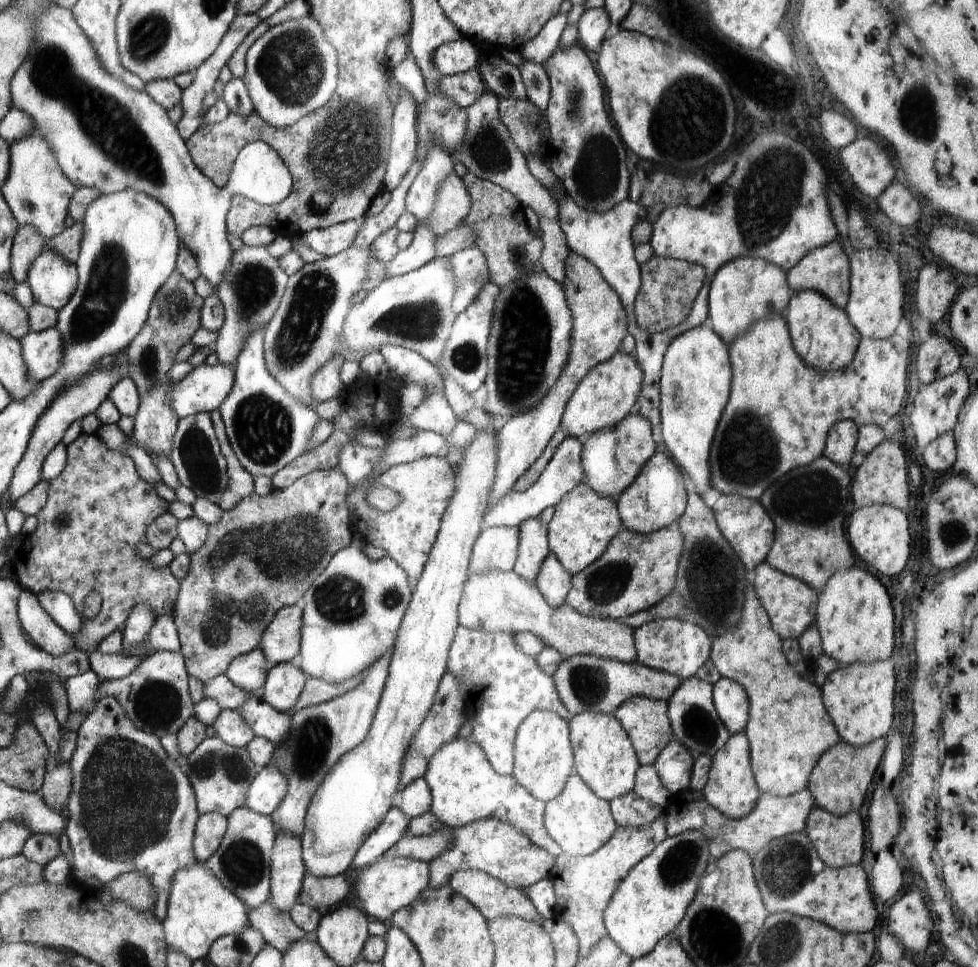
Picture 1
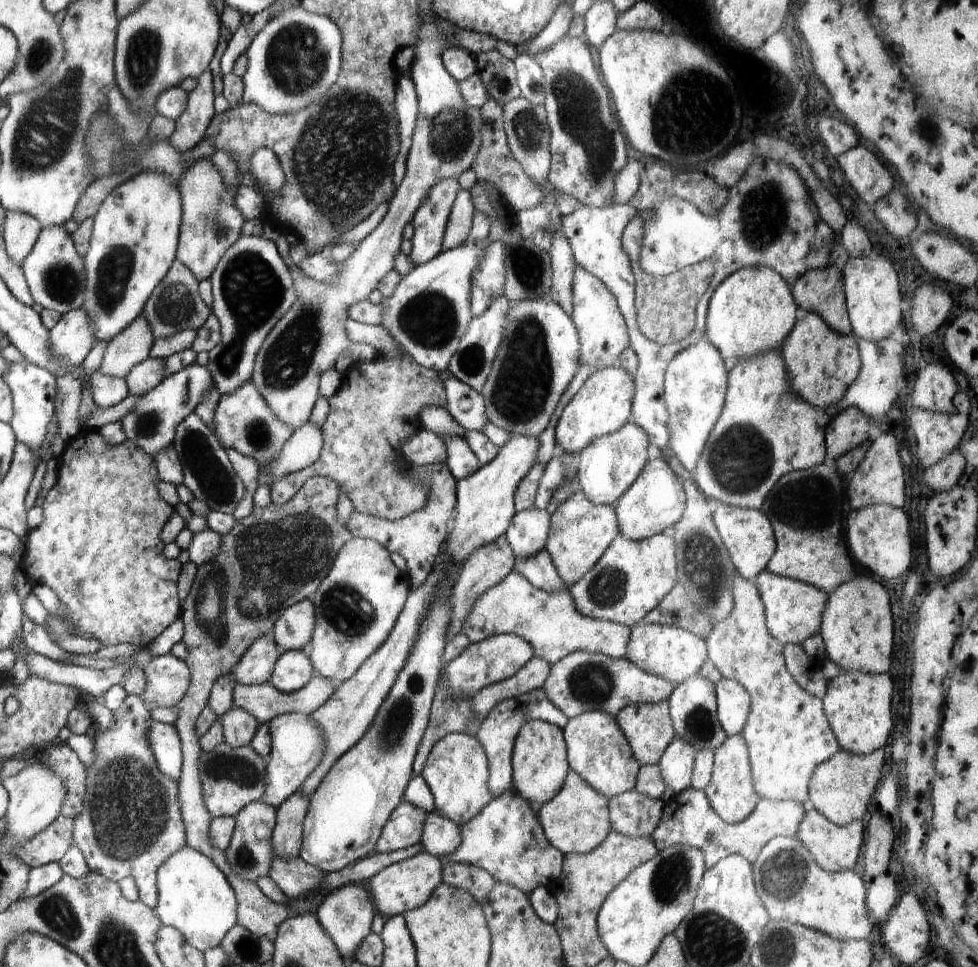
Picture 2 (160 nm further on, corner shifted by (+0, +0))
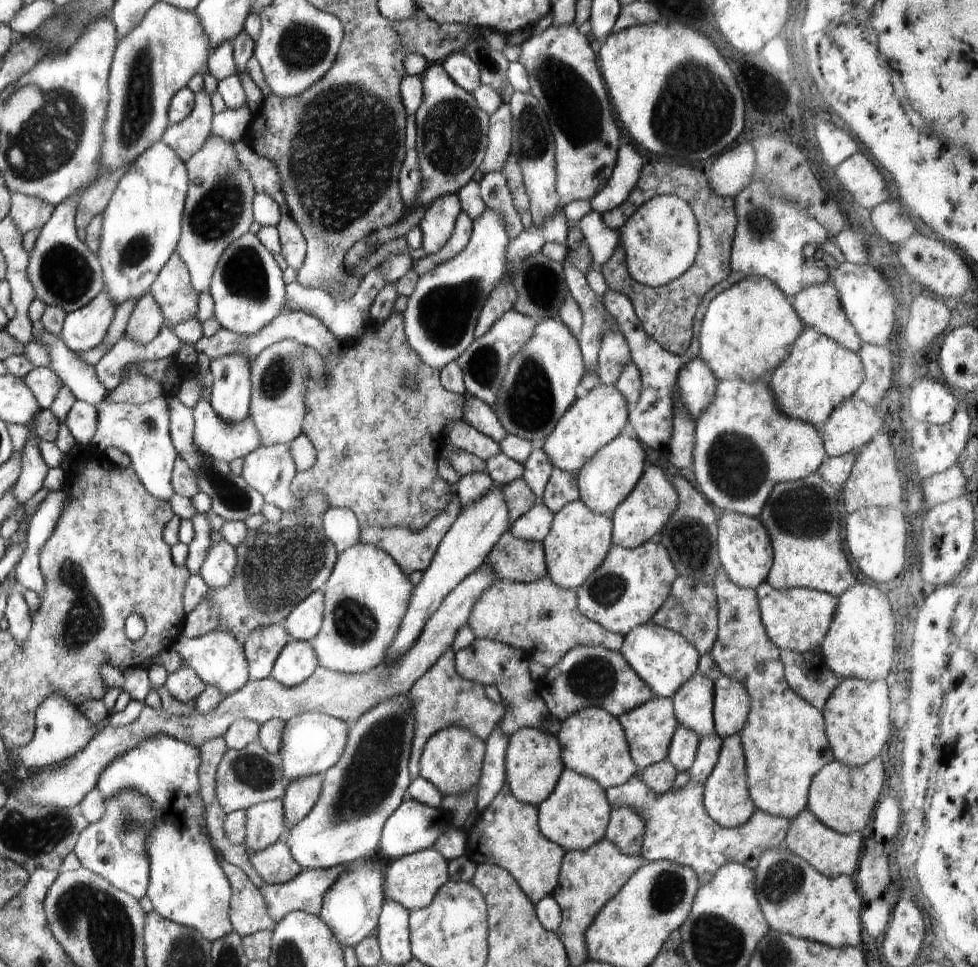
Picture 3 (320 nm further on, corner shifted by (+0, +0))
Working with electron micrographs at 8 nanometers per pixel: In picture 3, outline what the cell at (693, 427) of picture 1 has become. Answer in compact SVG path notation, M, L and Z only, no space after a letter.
M699 356L680 369L676 391L694 422L711 405L717 384L717 378Z

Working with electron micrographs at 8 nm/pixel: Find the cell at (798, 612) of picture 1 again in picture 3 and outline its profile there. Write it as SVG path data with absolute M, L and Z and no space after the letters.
M767 582L757 586L755 591L767 635L781 651L787 650L795 653L818 651L838 606L838 599L833 594L806 587L781 591L770 586Z

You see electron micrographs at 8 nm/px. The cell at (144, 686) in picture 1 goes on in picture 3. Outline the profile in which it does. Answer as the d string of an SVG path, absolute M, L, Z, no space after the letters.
M188 666L170 673L164 684L170 698L181 703L192 703L204 692L207 684Z

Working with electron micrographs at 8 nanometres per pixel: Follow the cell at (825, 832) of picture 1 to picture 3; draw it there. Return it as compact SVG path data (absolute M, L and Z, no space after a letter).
M803 810L794 820L790 821L784 845L796 856L803 858L810 863L820 874L828 878L836 878L840 875L846 875L852 878L857 872L862 851L865 833L855 832L849 835L843 835L829 826L822 824L816 815L810 810Z

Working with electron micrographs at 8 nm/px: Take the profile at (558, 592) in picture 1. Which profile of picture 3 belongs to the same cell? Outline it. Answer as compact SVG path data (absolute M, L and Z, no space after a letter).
M510 530L498 539L485 562L496 579L505 581L531 583L547 575L543 543L516 538Z

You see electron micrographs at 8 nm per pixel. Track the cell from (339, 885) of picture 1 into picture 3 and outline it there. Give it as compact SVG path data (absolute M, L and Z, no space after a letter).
M284 839L265 849L247 854L249 865L258 878L268 884L284 884L300 872L301 866L292 858Z

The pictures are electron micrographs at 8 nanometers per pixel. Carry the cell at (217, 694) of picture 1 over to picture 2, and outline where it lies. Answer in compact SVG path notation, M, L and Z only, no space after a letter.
M317 674L306 683L306 686L291 693L279 691L269 683L261 685L241 685L237 683L233 687L233 704L234 708L244 709L252 714L260 724L269 723L276 716L286 713L312 714L314 710L330 698L335 686L335 683Z

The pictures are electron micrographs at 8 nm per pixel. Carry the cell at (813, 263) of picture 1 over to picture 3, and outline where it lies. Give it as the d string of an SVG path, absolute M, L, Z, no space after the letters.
M831 280L822 283L821 285L809 286L809 288L806 287L794 296L791 301L794 310L801 318L804 327L814 327L820 334L826 335L840 346L846 347L848 350L859 354L862 344L861 338L858 336L852 323L848 320L848 317L845 315L838 291Z

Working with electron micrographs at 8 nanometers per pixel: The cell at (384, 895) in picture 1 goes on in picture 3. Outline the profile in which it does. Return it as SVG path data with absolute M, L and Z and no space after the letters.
M432 847L387 862L385 896L399 902L409 911L422 910L434 900L438 889L448 881L447 860Z

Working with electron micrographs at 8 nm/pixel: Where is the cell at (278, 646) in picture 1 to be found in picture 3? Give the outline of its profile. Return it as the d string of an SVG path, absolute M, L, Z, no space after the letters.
M318 590L309 594L284 621L285 629L291 640L301 640L312 642L318 634L323 623L325 611L324 590Z

